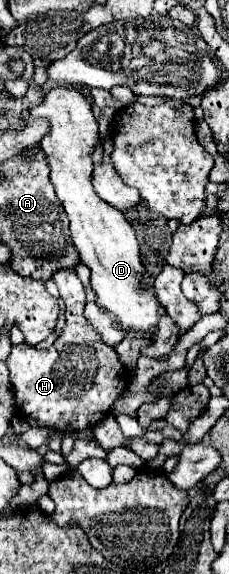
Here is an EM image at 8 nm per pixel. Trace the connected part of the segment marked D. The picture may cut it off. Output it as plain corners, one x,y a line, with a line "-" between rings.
52,87
38,107
30,109
32,117
44,117
50,123
48,133
40,141
40,149
50,165
50,181
56,189
64,211
70,219
72,241
92,275
92,287
98,295
98,305
116,315
124,331
138,329
144,333
154,333
158,315
158,301
152,291
152,281
142,265
140,247
134,229
126,221
124,213
102,201
90,183
92,173
92,153
98,143
98,121
92,113
92,103
88,97
74,87

